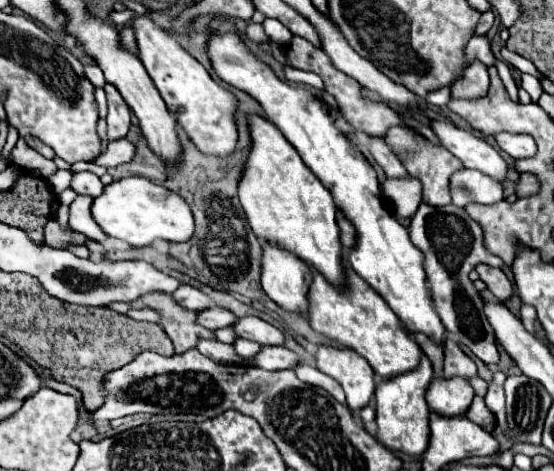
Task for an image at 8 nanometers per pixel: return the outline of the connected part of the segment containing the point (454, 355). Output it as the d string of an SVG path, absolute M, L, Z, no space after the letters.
M445 341L445 363L443 363L443 371L445 371L445 377L451 379L455 375L459 377L475 377L477 375L477 367L475 363L459 349L459 345L455 341Z

